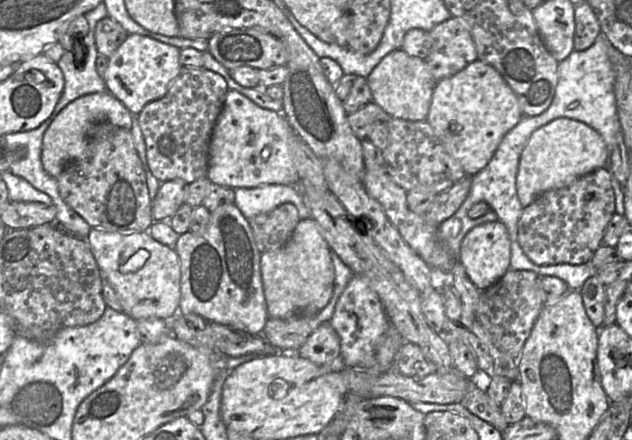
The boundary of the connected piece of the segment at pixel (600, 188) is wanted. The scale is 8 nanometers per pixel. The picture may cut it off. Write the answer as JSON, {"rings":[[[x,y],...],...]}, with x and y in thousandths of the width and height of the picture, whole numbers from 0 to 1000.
{"rings":[[[962,380],[913,405],[902,420],[854,441],[828,475],[820,502],[820,552],[850,602],[932,598],[954,555],[957,520],[973,484],[973,443]]]}

